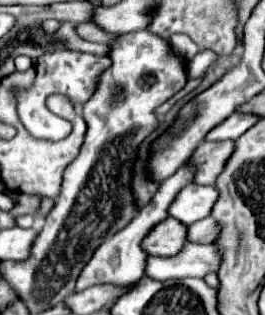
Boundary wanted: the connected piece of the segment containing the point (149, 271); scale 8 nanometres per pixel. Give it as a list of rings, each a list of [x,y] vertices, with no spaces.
[[[190,242],[180,254],[172,258],[150,256],[146,264],[146,276],[154,280],[178,280],[186,276],[204,278],[220,268],[220,250],[216,244]]]

